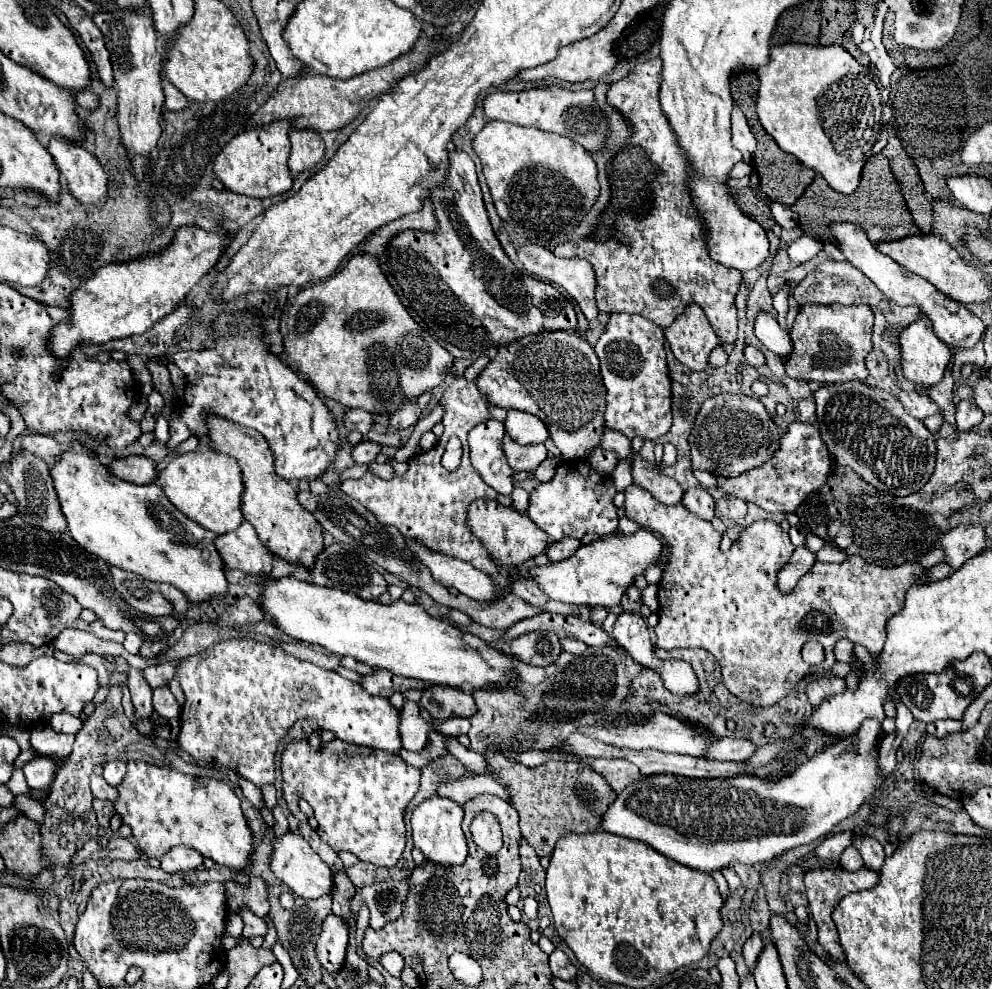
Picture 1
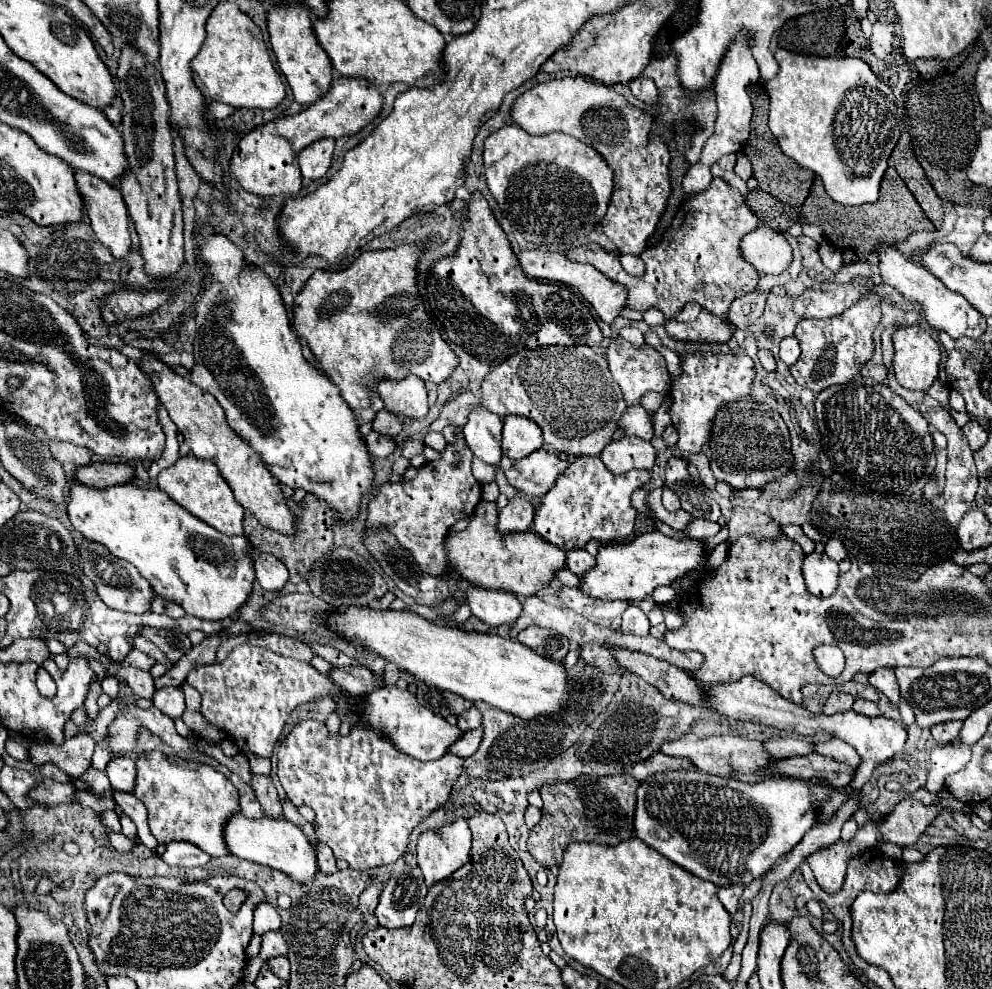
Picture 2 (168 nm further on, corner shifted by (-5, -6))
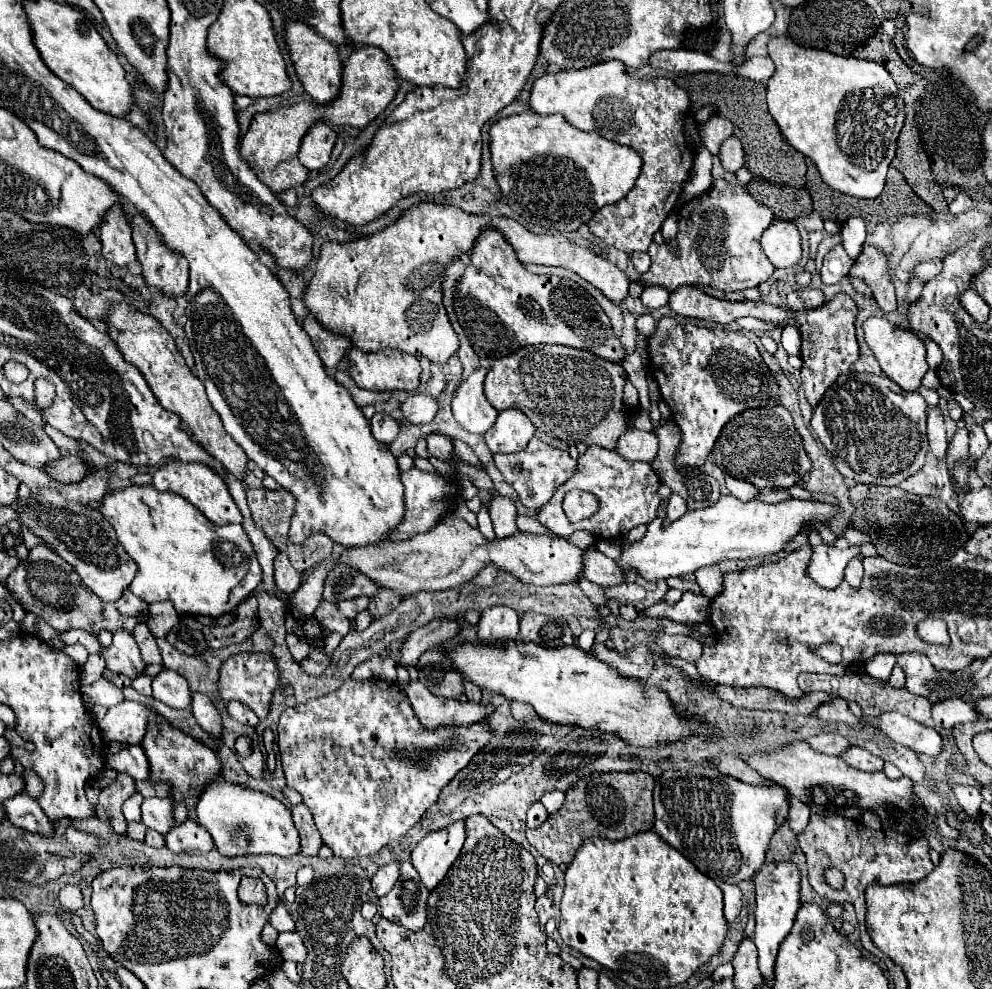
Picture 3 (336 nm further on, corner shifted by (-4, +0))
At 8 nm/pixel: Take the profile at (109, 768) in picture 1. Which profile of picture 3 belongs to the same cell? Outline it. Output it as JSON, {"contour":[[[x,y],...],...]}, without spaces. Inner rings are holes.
{"contour":[[[130,745],[118,753],[106,755],[106,767],[132,775],[136,781],[150,777],[150,763],[142,745]]]}

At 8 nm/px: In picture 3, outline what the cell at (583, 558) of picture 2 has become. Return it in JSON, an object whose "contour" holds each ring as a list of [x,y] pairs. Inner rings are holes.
{"contour":[[[586,549],[584,577],[600,587],[612,587],[624,583],[624,573],[620,571],[620,567],[596,549]]]}

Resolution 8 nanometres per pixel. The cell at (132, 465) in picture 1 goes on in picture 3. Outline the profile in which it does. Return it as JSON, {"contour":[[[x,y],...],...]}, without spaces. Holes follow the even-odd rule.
{"contour":[[[66,455],[60,457],[56,461],[50,461],[44,465],[44,471],[60,483],[76,483],[80,479],[84,479],[84,475],[88,473],[88,467],[82,463],[80,457],[76,455]]]}

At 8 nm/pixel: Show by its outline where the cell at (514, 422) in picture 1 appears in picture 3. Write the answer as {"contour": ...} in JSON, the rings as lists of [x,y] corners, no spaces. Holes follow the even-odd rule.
{"contour":[[[504,409],[496,423],[484,433],[486,445],[492,453],[516,453],[532,439],[536,427],[518,409]]]}

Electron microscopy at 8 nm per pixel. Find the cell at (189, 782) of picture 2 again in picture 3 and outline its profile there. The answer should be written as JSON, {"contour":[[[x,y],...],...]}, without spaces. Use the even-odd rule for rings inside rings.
{"contour":[[[150,709],[150,715],[148,715],[148,725],[146,725],[146,735],[144,735],[142,747],[150,761],[150,771],[152,771],[150,777],[154,781],[170,781],[174,785],[174,789],[172,789],[174,805],[180,801],[186,801],[188,817],[192,819],[192,809],[196,807],[198,793],[202,793],[202,789],[204,789],[204,785],[208,785],[208,781],[214,781],[222,773],[222,763],[220,763],[218,755],[208,745],[204,745],[204,743],[192,739],[190,735],[186,735],[184,731],[172,727],[154,709]]]}

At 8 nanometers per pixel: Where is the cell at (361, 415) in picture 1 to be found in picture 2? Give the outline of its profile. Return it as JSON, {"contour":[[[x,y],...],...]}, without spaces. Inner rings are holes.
{"contour":[[[379,411],[371,421],[371,429],[377,431],[379,435],[397,437],[401,431],[401,421],[397,419],[397,415],[389,415],[389,411]]]}

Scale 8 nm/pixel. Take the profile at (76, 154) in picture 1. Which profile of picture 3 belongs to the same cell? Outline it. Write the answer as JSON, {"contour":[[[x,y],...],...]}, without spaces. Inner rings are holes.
{"contour":[[[114,205],[108,213],[104,223],[100,225],[100,243],[102,255],[118,267],[130,265],[136,261],[136,249],[132,243],[132,229],[122,213],[120,205]]]}

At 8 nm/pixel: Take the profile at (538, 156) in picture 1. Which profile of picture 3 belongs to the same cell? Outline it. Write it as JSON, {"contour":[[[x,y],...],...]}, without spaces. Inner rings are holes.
{"contour":[[[524,111],[520,115],[504,117],[492,125],[490,139],[494,177],[506,205],[510,205],[512,211],[530,225],[540,225],[550,233],[576,231],[580,225],[588,223],[588,217],[592,217],[596,209],[620,201],[634,187],[642,169],[642,159],[636,149],[608,141],[594,131],[580,131],[560,113],[538,115],[534,111]]]}

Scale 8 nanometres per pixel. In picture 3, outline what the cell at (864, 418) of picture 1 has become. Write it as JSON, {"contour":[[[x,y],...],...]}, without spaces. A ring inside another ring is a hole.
{"contour":[[[856,371],[840,375],[814,409],[812,429],[822,441],[822,445],[832,453],[838,471],[844,477],[854,479],[856,483],[874,483],[886,487],[898,485],[924,465],[924,457],[928,451],[924,397],[918,391],[904,391],[892,379],[882,375],[856,373]]]}

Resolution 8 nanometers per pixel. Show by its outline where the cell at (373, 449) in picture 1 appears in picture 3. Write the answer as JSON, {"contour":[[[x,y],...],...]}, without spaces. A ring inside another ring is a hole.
{"contour":[[[376,413],[370,419],[370,425],[372,425],[372,435],[380,443],[386,443],[386,445],[390,445],[400,431],[400,423],[396,419],[392,419],[388,413]]]}

